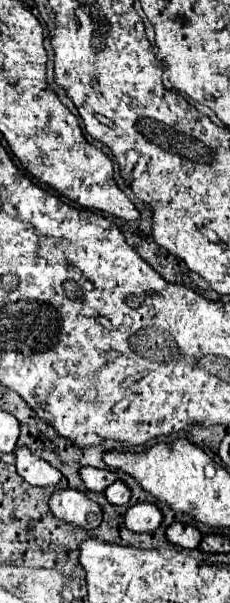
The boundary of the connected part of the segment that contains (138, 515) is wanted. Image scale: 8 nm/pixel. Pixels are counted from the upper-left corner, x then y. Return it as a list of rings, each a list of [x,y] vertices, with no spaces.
[[[140,502],[128,508],[124,522],[134,532],[154,532],[162,522],[162,512],[150,502]]]

